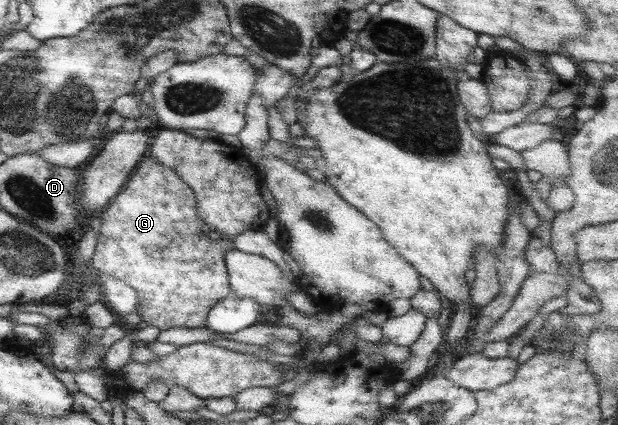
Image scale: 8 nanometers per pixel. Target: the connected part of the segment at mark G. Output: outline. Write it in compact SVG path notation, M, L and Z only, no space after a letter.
M144 157L138 162L138 165L126 180L123 188L117 192L117 195L113 197L108 206L98 213L100 218L99 233L93 254L91 255L91 258L88 259L86 265L93 270L103 272L107 276L114 277L115 279L119 279L119 281L126 283L137 296L137 305L134 312L141 320L145 321L147 325L153 325L153 327L157 327L159 330L169 329L170 327L205 328L206 311L220 299L223 299L227 295L231 295L228 286L226 267L225 263L223 263L224 253L230 249L230 240L221 239L205 232L203 223L196 215L197 209L194 193L189 189L189 186L185 185L173 170L163 167L160 163L153 161L148 157Z

